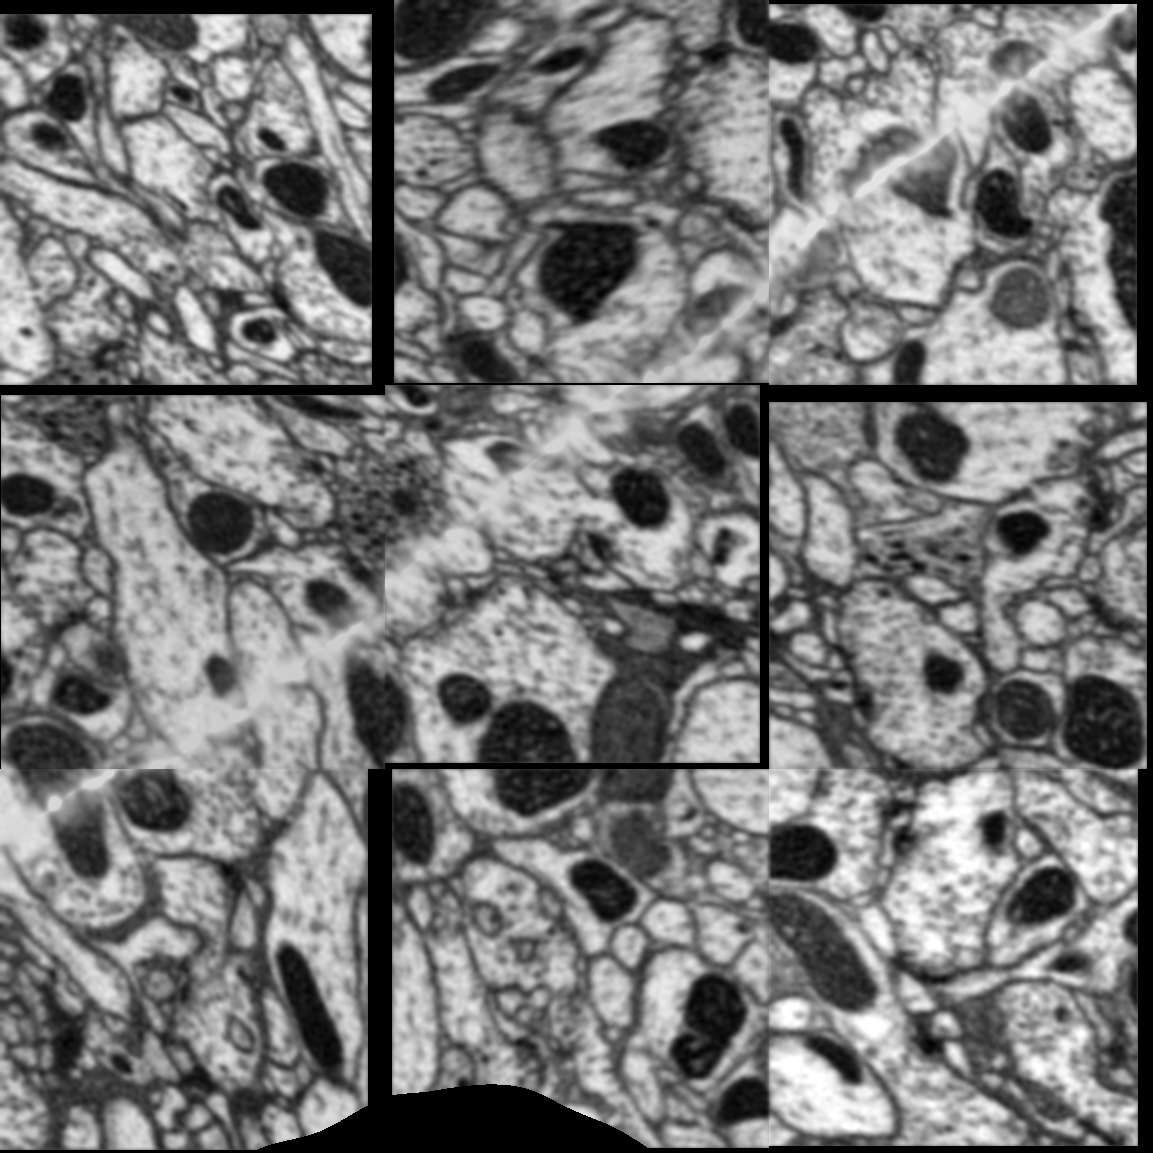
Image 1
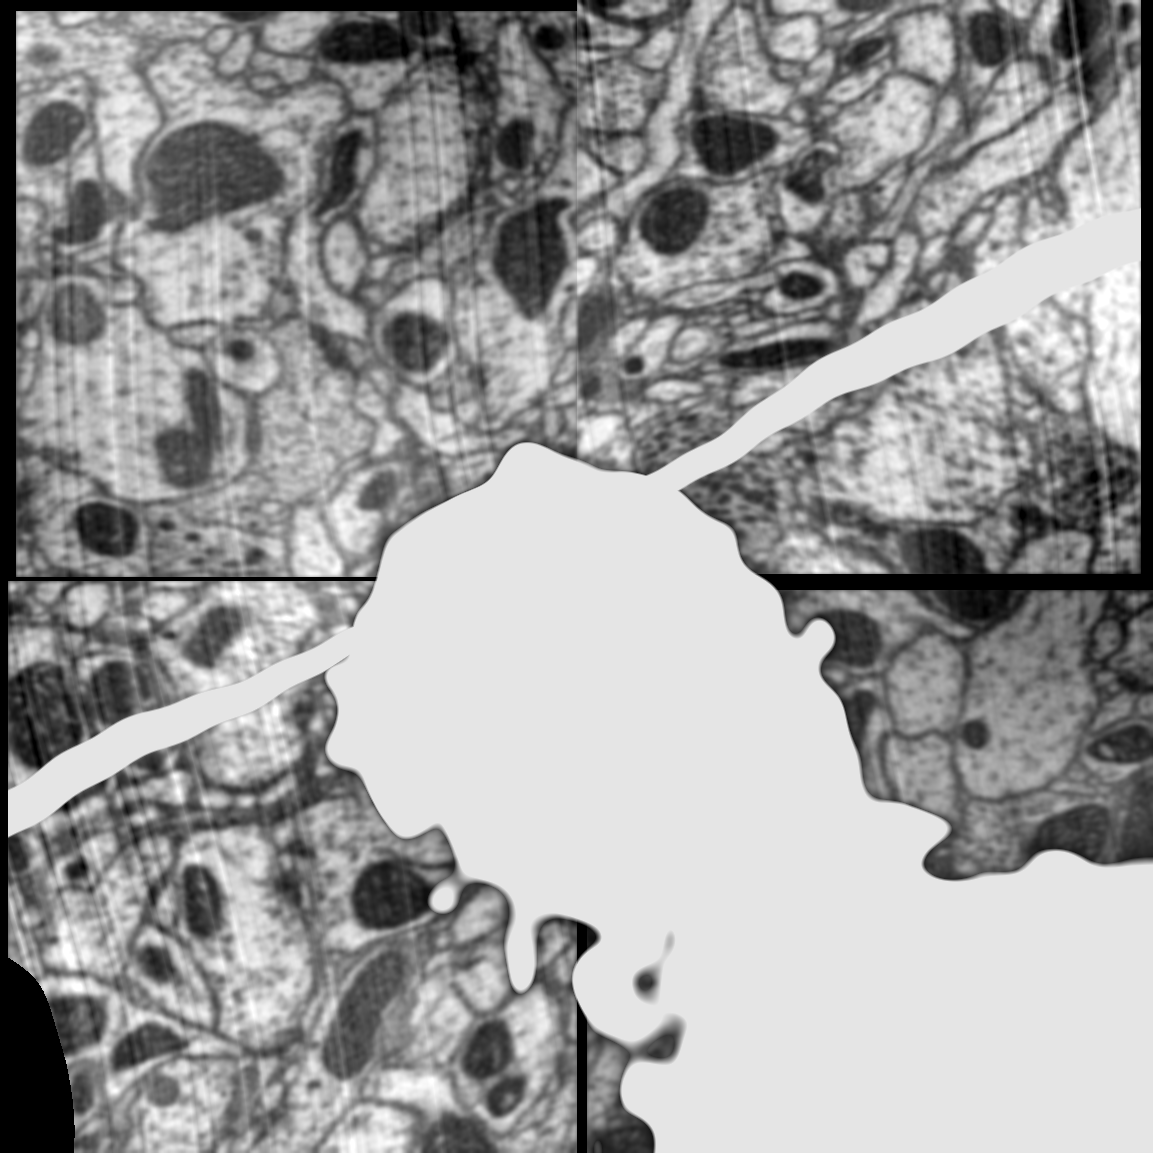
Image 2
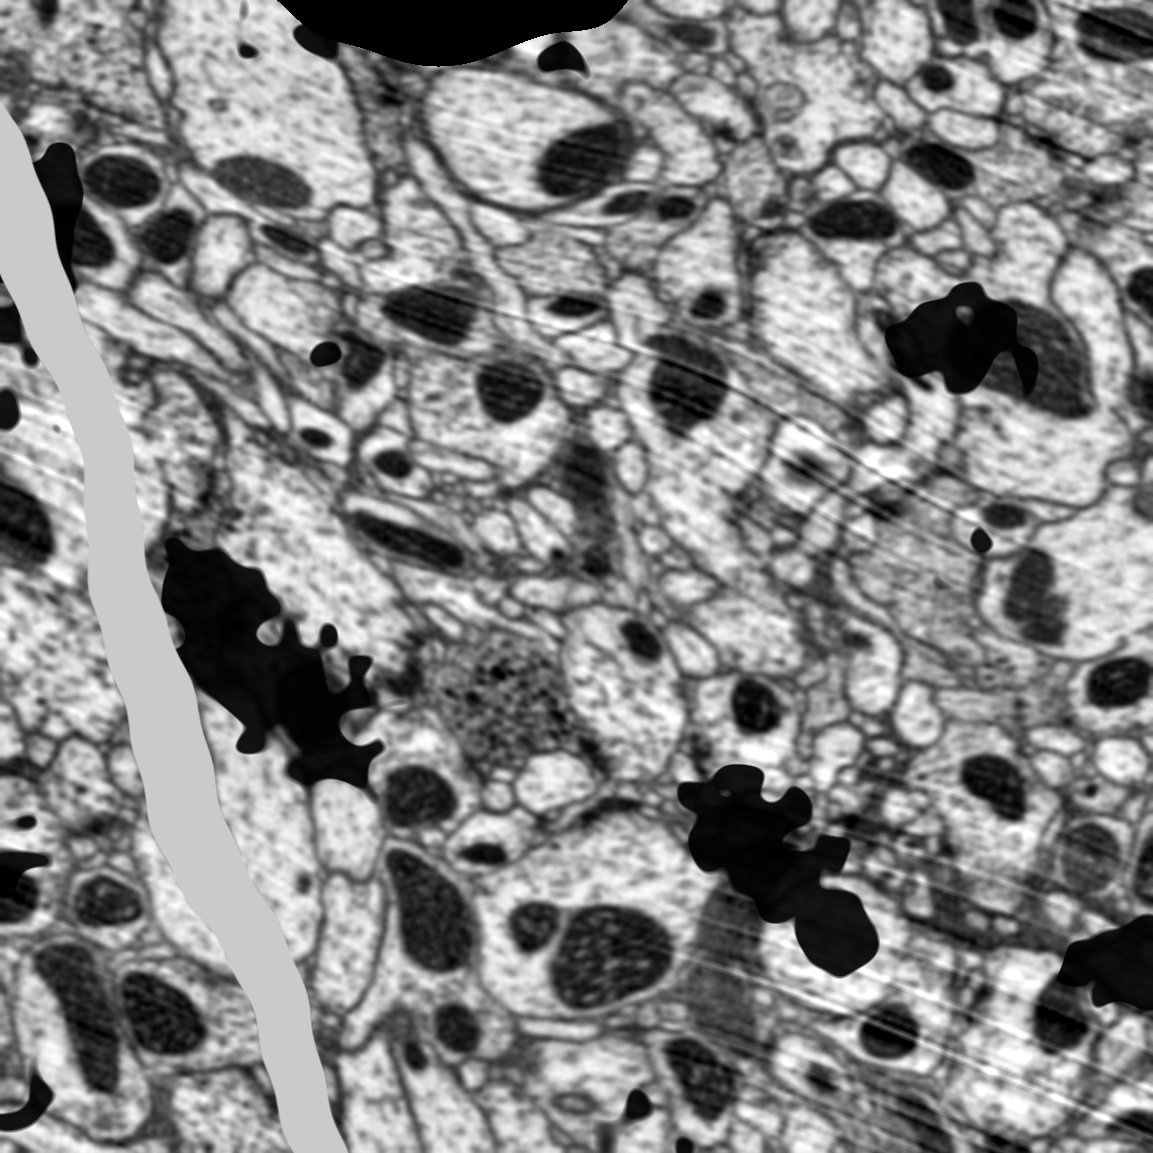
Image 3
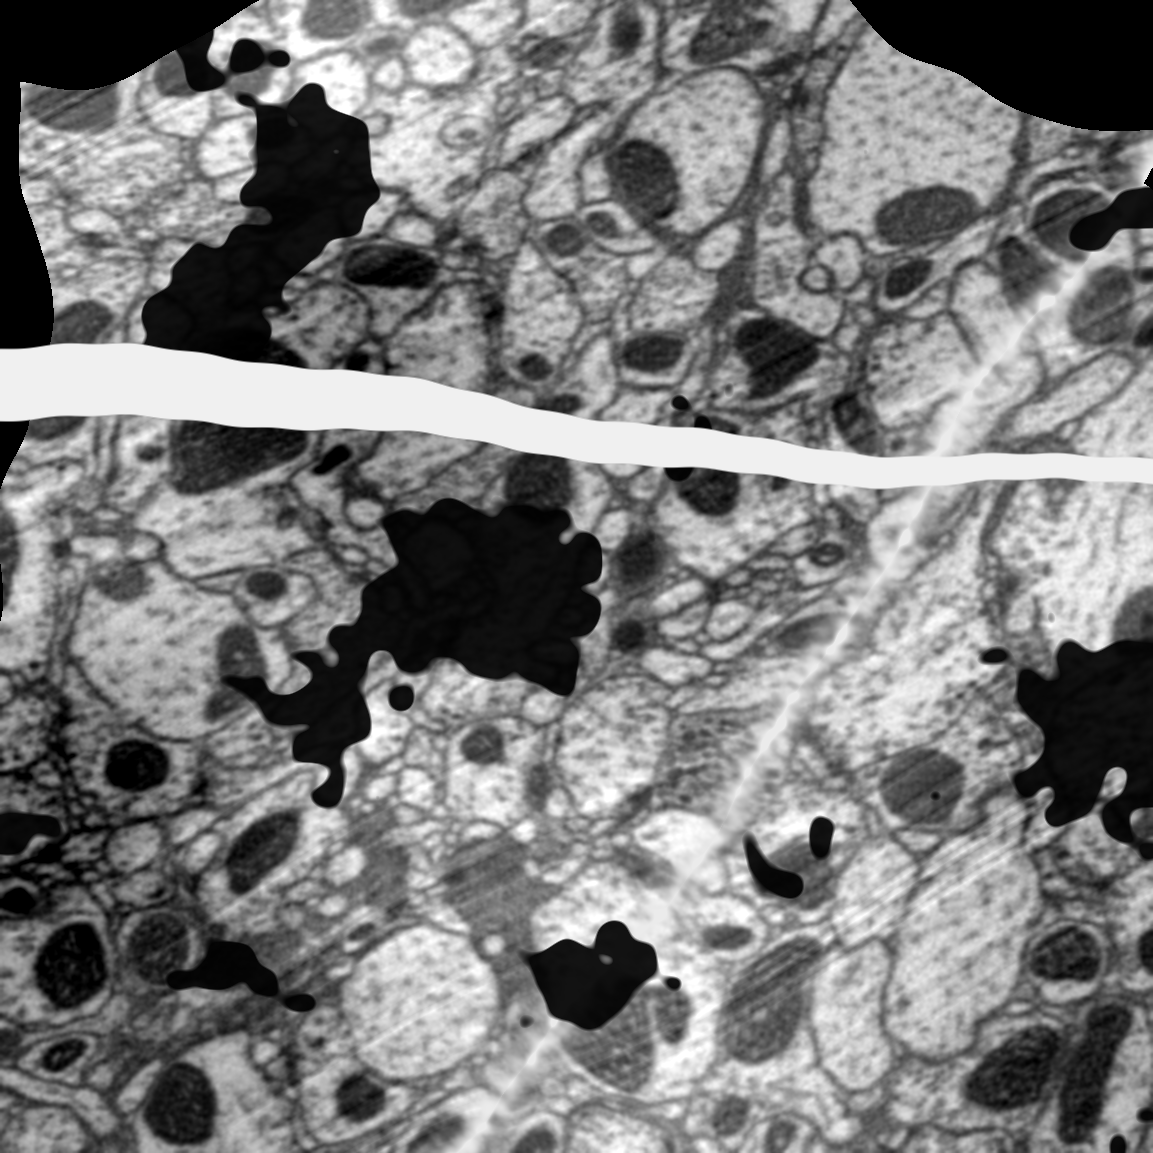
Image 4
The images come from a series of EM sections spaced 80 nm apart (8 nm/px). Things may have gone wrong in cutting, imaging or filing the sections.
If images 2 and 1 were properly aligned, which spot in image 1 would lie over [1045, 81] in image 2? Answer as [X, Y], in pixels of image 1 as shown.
[19, 145]

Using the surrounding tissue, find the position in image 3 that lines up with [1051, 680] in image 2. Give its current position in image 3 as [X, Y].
[243, 804]

